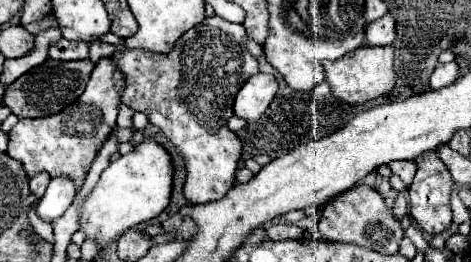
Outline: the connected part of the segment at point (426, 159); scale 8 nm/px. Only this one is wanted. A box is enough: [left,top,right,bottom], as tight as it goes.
[408,152,450,234]

